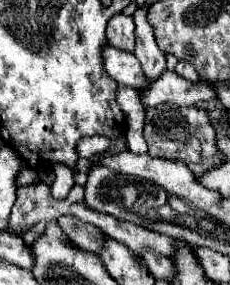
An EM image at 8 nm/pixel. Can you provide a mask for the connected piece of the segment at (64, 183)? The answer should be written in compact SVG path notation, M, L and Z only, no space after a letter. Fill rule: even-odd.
M54 166L52 172L56 174L54 182L56 184L56 190L70 190L74 186L74 172L66 166Z

